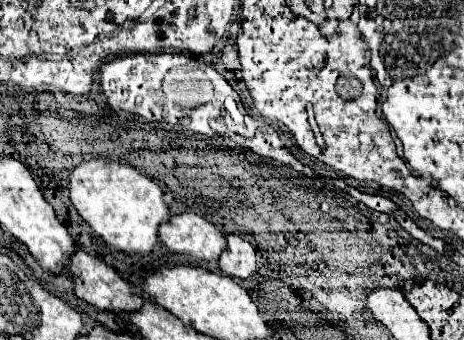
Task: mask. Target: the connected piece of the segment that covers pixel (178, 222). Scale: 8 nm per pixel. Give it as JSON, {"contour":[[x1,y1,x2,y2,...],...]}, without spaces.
{"contour":[[194,212,176,214,160,224,158,236,168,250,196,260,218,260,226,244,226,238,216,230,216,226]]}

